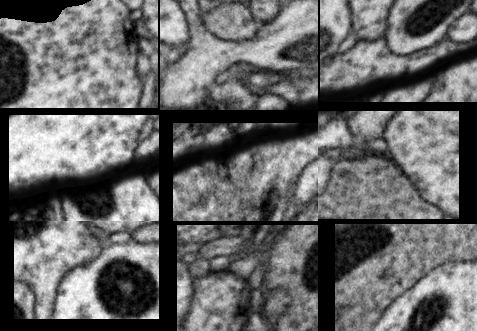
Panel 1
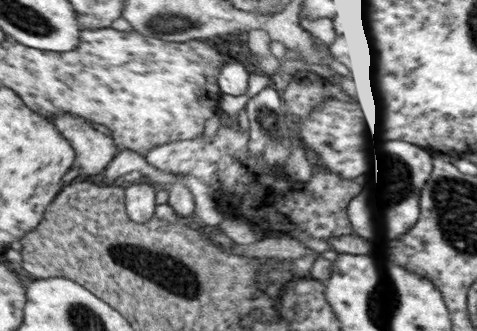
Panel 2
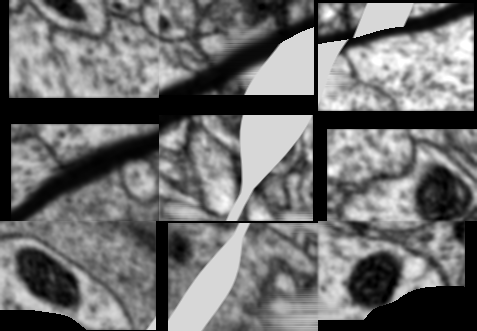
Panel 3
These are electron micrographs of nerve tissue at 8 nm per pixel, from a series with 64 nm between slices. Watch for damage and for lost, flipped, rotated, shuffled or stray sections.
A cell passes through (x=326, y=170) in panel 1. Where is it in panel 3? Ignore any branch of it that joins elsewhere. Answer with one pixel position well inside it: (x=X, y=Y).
(x=140, y=179)

